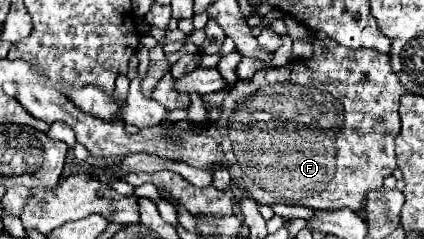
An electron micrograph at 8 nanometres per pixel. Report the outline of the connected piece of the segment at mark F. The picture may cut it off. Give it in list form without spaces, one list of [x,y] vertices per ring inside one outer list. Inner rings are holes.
[[[315,38],[313,56],[307,60],[293,58],[281,68],[263,68],[255,72],[251,80],[237,80],[231,90],[201,96],[205,110],[221,110],[219,120],[211,120],[205,126],[195,126],[193,122],[184,120],[127,134],[123,124],[95,120],[95,116],[79,112],[79,108],[75,108],[69,100],[63,100],[63,96],[51,92],[51,88],[17,86],[17,100],[31,116],[45,120],[47,124],[67,124],[73,128],[77,142],[81,142],[93,156],[123,158],[133,152],[147,152],[207,170],[211,170],[211,164],[223,164],[235,186],[249,192],[259,204],[301,204],[321,210],[349,208],[357,214],[361,212],[367,194],[383,188],[383,180],[397,168],[395,138],[401,132],[399,100],[403,94],[407,94],[407,88],[401,84],[397,72],[393,72],[389,54],[381,54],[371,48],[345,48],[331,38]],[[331,148],[335,154],[335,170],[331,170]]]

